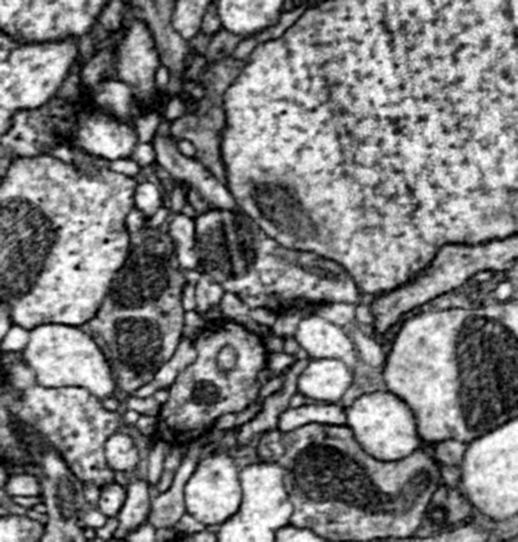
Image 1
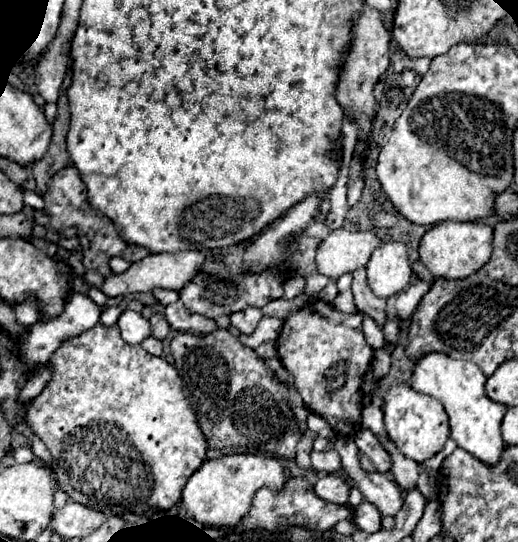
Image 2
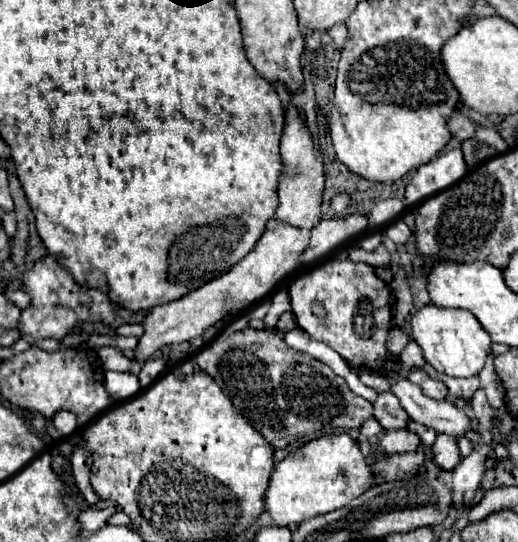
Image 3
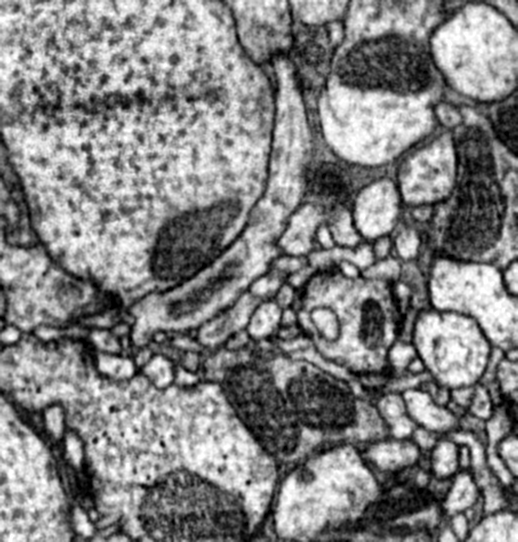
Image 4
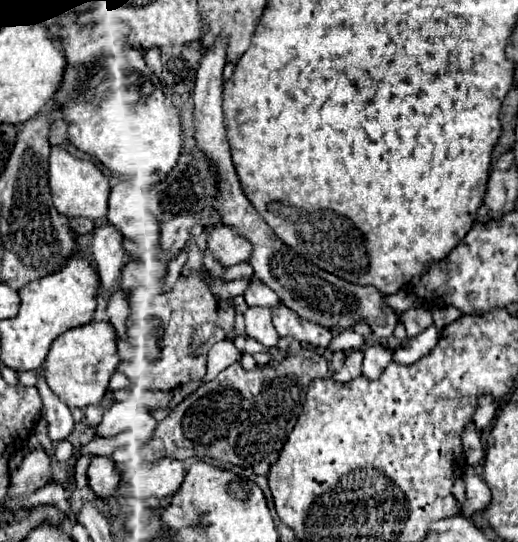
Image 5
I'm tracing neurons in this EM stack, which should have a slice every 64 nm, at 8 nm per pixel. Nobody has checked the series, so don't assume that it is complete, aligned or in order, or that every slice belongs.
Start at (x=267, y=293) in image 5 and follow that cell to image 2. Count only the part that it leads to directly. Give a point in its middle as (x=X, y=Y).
(x=295, y=285)

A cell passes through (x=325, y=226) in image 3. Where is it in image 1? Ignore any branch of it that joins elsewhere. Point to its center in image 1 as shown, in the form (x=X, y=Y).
(x=321, y=339)

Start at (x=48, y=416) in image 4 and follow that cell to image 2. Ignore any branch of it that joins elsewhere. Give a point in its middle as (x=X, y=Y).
(x=27, y=316)

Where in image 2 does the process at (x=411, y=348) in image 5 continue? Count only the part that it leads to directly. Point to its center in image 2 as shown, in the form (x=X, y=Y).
(x=36, y=347)

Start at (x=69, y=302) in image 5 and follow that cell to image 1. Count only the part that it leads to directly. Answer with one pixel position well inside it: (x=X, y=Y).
(x=248, y=537)

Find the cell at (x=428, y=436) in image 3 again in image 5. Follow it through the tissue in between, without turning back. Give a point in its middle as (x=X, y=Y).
(x=249, y=432)

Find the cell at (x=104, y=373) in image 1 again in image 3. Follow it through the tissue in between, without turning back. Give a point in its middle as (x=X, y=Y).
(x=330, y=473)

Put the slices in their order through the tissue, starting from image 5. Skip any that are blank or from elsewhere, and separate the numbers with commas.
5, 4, 3, 2, 1

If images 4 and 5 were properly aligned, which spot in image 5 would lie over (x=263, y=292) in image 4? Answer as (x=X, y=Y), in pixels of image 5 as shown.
(x=257, y=298)

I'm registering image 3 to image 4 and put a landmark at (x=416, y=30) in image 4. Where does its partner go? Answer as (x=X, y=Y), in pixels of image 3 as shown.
(x=423, y=41)

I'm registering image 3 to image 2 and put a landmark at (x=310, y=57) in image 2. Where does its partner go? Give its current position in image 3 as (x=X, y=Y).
(x=227, y=60)

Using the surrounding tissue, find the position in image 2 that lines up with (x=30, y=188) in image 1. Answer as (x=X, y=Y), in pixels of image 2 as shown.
(x=66, y=419)

